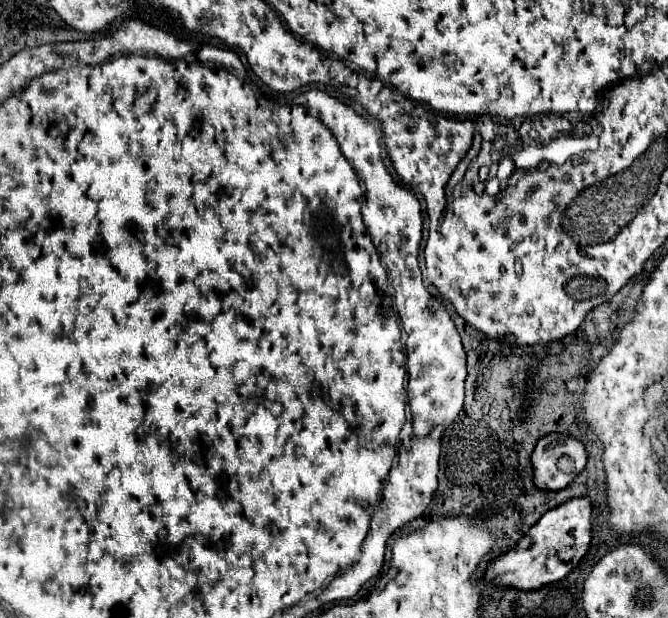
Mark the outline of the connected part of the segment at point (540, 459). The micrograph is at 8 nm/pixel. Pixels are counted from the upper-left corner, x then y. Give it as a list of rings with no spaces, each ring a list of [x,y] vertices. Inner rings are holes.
[[[550,433],[536,443],[532,463],[534,463],[534,479],[538,479],[538,487],[546,487],[550,491],[558,491],[566,487],[584,467],[588,461],[586,447],[572,435],[566,433]],[[570,455],[574,469],[562,471],[558,461]]]

